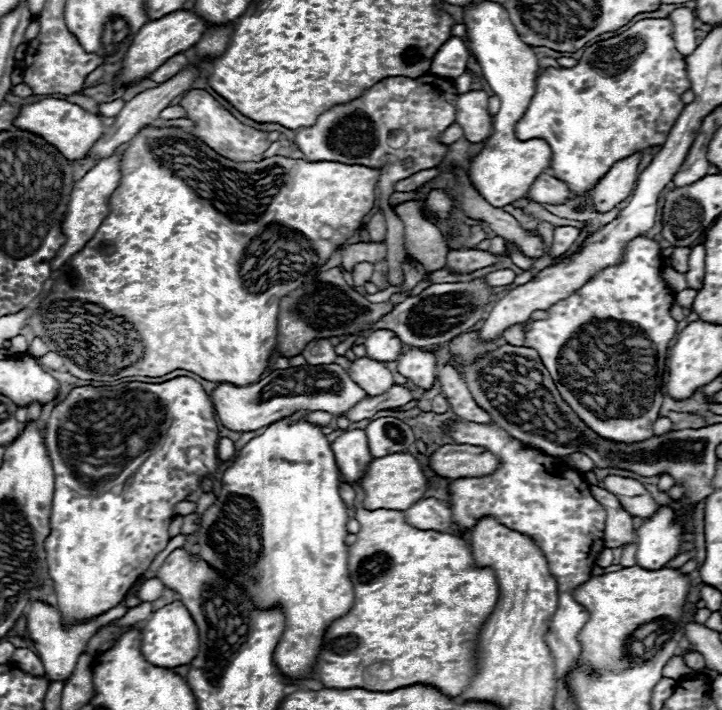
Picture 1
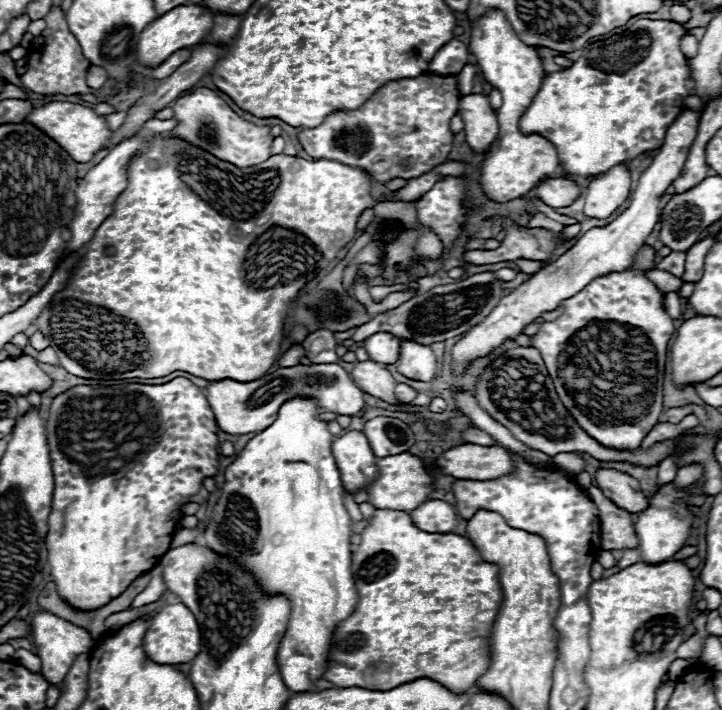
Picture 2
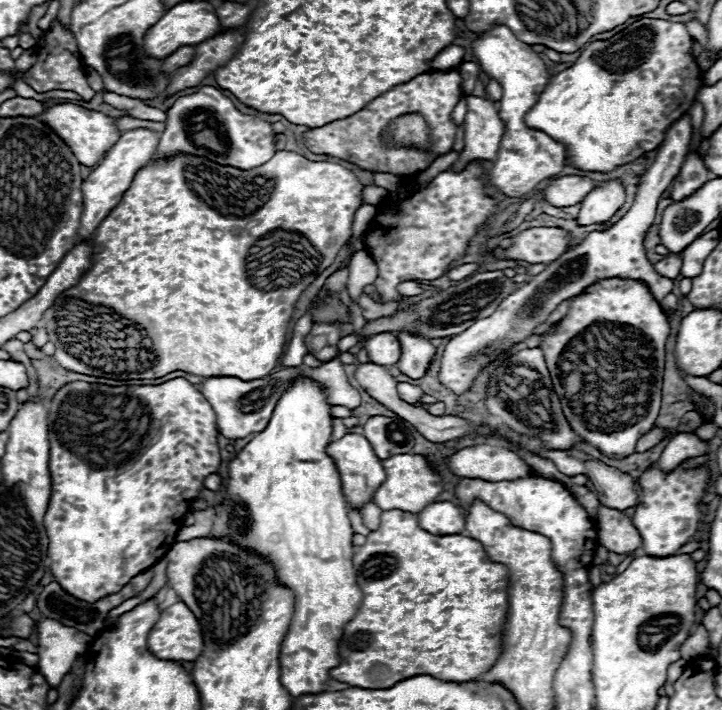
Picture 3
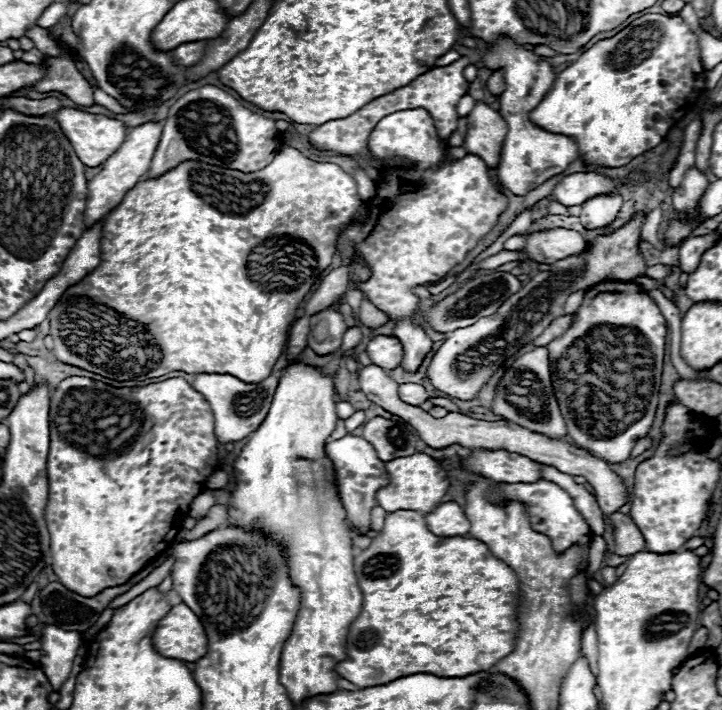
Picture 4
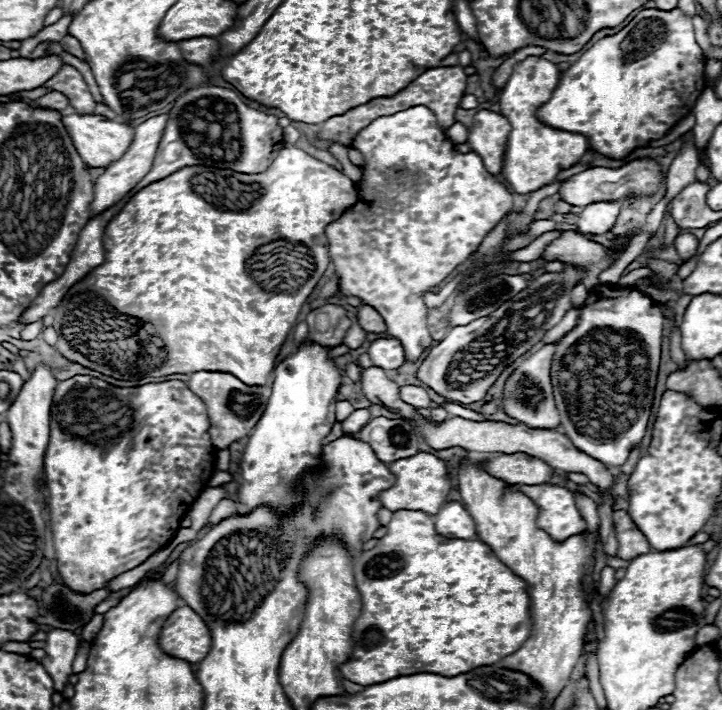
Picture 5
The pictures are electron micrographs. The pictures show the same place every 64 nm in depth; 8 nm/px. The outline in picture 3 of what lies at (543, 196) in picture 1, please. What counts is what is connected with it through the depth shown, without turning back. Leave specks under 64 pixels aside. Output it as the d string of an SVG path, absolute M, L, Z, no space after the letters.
M562 176L556 180L550 180L546 184L546 200L552 206L574 206L578 202L584 200L584 196L588 196L588 192L592 192L592 188L596 188L598 182L594 182L592 178L586 176Z

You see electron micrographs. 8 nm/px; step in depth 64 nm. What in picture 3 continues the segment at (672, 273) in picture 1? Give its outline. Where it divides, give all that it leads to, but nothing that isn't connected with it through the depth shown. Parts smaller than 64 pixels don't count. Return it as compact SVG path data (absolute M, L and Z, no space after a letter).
M682 116L680 120L676 120L670 126L654 164L650 166L650 170L644 174L644 178L640 182L640 188L638 188L632 208L628 210L628 214L622 220L618 220L618 224L614 224L612 228L608 228L604 232L588 234L576 248L562 254L544 272L536 274L530 282L522 284L514 294L510 294L500 304L500 308L496 308L496 312L492 316L478 320L476 324L472 324L472 328L464 330L448 340L444 354L440 358L440 370L438 370L438 380L442 386L452 390L454 394L468 392L472 388L476 376L490 362L494 362L504 352L510 352L514 344L532 336L540 324L546 324L548 322L546 316L550 316L562 300L584 292L584 288L588 288L588 284L594 284L600 278L604 280L604 278L620 276L620 278L644 280L650 284L650 292L654 294L654 298L662 304L664 296L668 292L672 292L674 284L670 278L664 278L654 272L654 268L648 262L646 252L644 252L644 238L646 238L650 224L656 218L656 204L658 204L662 192L670 186L672 178L680 172L680 168L684 164L684 158L688 154L690 134L692 134L690 116Z

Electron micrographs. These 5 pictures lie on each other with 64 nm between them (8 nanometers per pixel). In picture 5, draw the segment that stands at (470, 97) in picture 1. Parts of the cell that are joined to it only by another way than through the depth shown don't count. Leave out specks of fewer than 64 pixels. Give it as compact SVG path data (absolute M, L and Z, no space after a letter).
M480 110L470 124L468 144L484 160L486 170L494 176L498 176L502 170L510 130L512 126L508 120L490 110Z

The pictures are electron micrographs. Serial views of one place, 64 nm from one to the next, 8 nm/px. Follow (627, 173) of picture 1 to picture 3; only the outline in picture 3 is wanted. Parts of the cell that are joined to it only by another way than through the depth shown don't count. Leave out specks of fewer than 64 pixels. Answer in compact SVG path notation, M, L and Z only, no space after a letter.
M618 180L600 182L600 186L594 188L582 200L582 210L577 218L578 225L588 226L588 224L608 222L624 204L624 198L626 194Z

